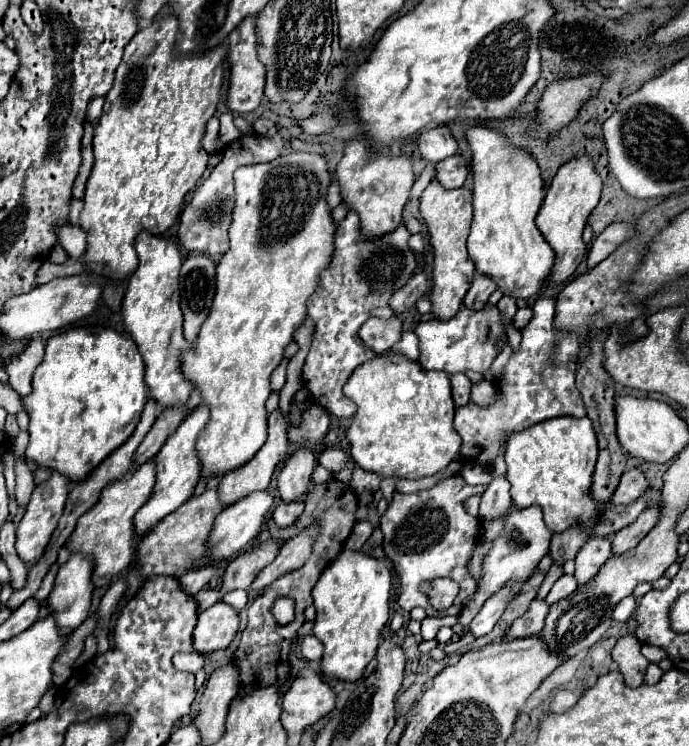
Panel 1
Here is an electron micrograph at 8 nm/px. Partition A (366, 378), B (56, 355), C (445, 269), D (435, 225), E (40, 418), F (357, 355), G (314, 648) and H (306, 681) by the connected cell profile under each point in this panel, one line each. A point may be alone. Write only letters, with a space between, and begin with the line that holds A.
A
B E
C D
F
G
H

